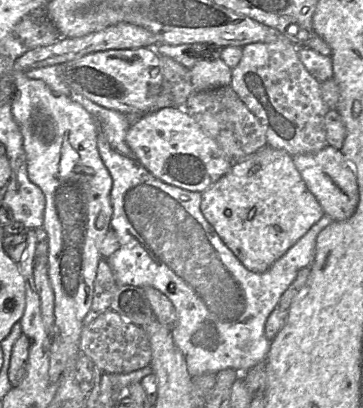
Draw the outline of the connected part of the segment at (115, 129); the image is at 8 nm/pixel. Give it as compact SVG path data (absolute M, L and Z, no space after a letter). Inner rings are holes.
M63 65L31 69L26 72L26 75L30 79L43 81L51 90L80 104L94 119L99 154L112 177L113 213L110 229L115 231L120 247L109 259L111 259L117 283L141 288L152 286L171 301L177 312L177 322L172 328L172 336L175 345L184 355L189 374L195 377L205 373L216 374L225 369L247 372L257 364L265 362L271 343L265 334L266 321L279 305L281 296L295 280L298 272L302 268L310 267L317 236L334 222L333 219L324 214L267 271L263 273L250 271L204 217L200 207L202 193L170 185L155 177L142 165L126 142L126 134L132 122L125 114L100 106L71 90L63 79ZM171 282L176 285L175 291L169 289Z

